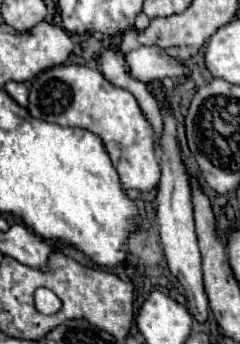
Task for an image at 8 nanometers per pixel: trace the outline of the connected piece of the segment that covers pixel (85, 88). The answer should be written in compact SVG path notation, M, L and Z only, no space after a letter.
M63 64L41 72L29 88L29 112L45 122L75 126L101 136L113 166L119 170L125 190L149 192L159 184L159 156L153 126L143 116L135 96L105 80L101 70L79 64Z

